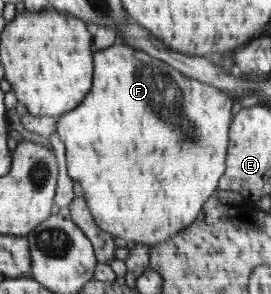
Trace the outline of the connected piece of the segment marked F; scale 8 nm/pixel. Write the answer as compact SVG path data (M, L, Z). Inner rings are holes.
M116 41L113 46L106 50L93 50L93 78L90 91L84 96L81 105L62 114L56 119L57 132L65 145L67 172L69 176L80 183L83 198L86 200L88 209L94 218L96 225L102 231L110 233L114 238L124 239L128 242L136 242L137 245L146 244L154 247L156 244L165 243L182 229L188 229L198 217L202 206L214 195L219 187L219 179L226 169L226 156L229 144L229 127L232 121L232 105L236 99L226 94L209 83L188 79L183 73L164 63L161 59L152 57L139 49L133 51L127 48L122 41Z

